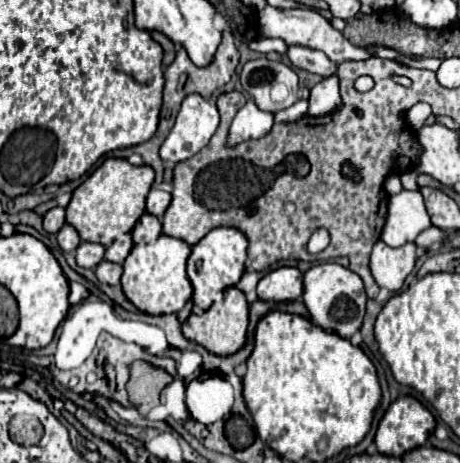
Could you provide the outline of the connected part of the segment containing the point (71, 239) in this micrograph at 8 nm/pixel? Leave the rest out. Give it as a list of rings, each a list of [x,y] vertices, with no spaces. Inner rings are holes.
[[[64,225],[60,231],[58,231],[58,245],[64,249],[64,251],[74,251],[78,245],[80,245],[80,235],[78,235],[78,231],[72,227],[72,225]]]

